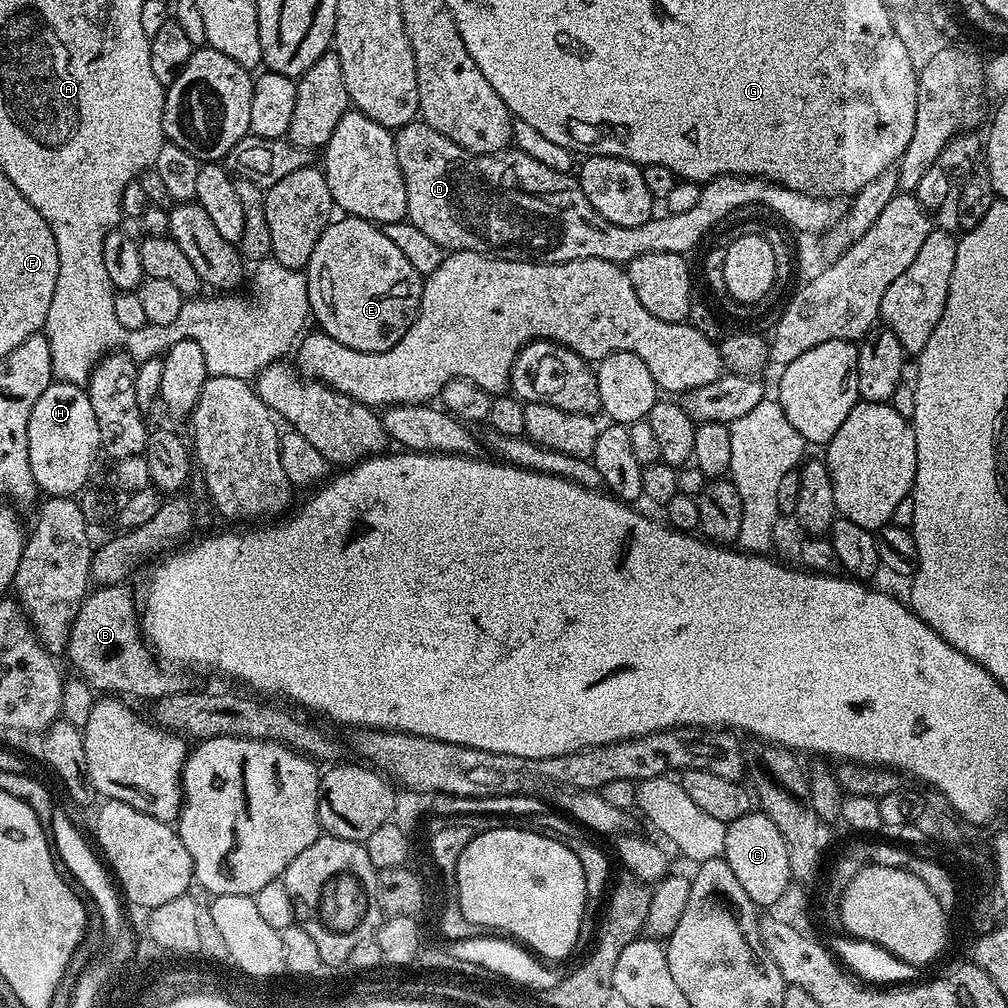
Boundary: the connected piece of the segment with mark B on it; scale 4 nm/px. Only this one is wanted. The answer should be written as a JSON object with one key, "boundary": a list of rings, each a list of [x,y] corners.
{"boundary":[[[123,583],[109,584],[97,587],[89,591],[85,596],[82,606],[72,623],[66,657],[76,667],[75,675],[84,680],[89,687],[100,694],[115,694],[120,698],[132,698],[137,696],[140,700],[151,702],[169,696],[175,692],[185,691],[186,684],[183,684],[176,676],[163,672],[159,668],[157,657],[150,651],[145,637],[142,635],[142,620],[138,615],[138,600],[132,597],[132,592]]]}

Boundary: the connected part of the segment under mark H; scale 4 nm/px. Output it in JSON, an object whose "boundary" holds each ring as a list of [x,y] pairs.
{"boundary":[[[63,382],[46,386],[30,410],[28,427],[28,457],[37,489],[45,497],[75,497],[89,483],[88,475],[101,452],[98,422],[87,391],[81,385]]]}

